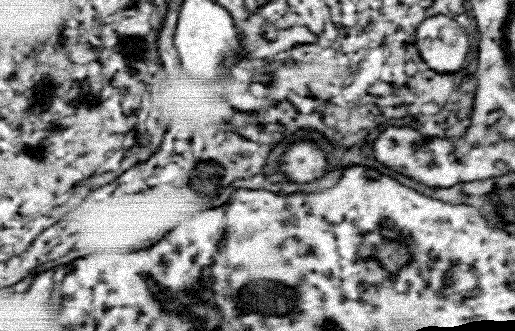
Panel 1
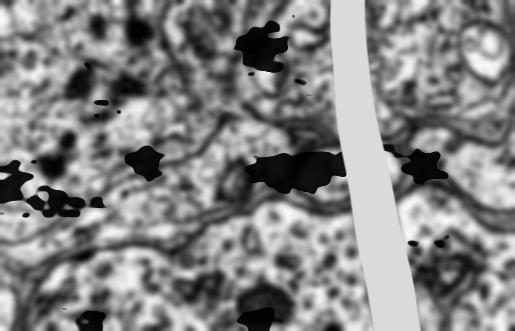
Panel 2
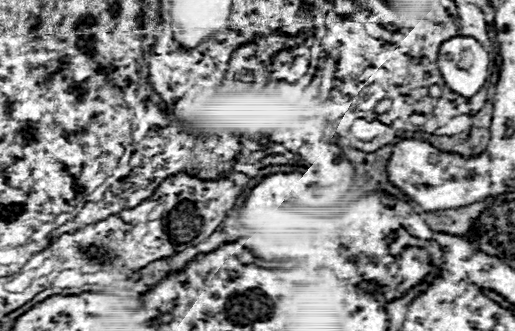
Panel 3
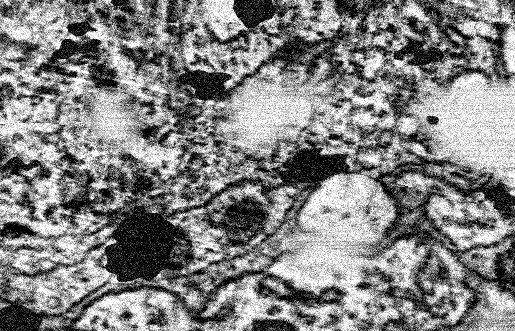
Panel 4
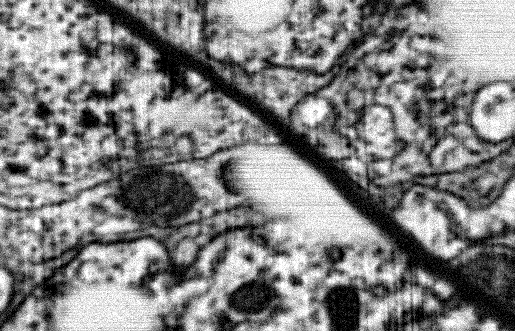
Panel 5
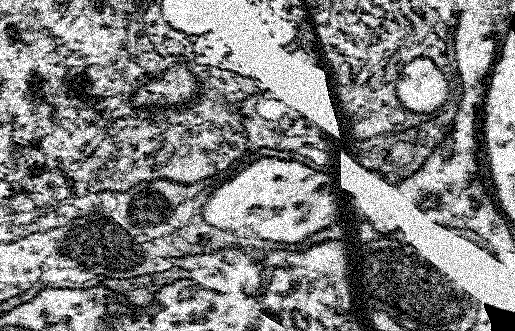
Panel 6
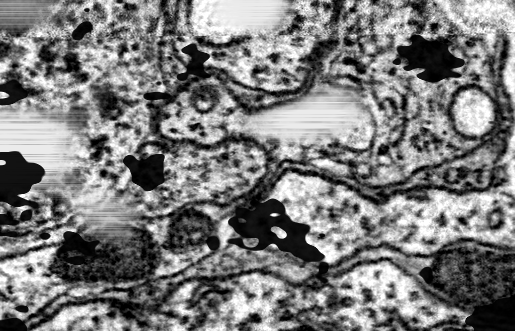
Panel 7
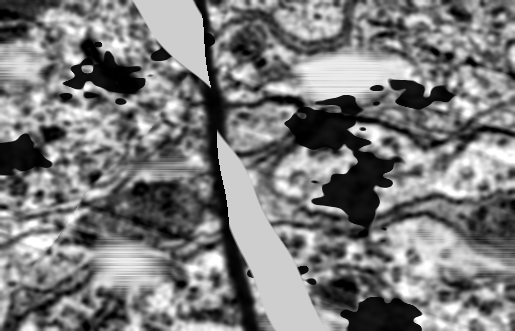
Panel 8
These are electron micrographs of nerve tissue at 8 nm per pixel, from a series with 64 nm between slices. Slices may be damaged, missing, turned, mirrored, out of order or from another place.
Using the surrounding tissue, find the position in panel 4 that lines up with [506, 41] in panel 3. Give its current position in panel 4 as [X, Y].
[511, 77]

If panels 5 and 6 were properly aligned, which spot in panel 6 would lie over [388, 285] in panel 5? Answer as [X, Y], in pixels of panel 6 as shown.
[311, 315]

